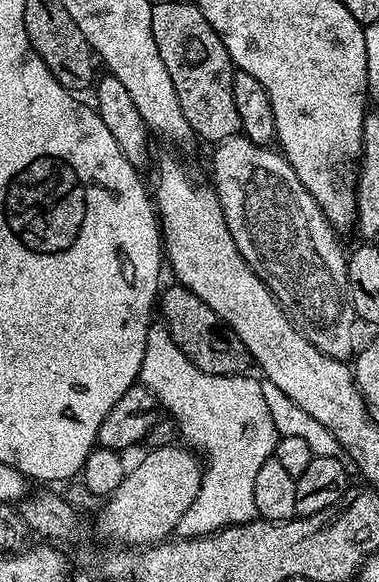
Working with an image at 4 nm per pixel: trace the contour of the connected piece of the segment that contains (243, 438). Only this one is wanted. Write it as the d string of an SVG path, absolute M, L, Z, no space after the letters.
M160 323L153 324L146 335L146 355L142 359L138 381L156 394L157 402L163 408L165 405L172 412L169 413L171 420L176 422L183 444L196 451L204 449L203 456L206 460L202 465L204 471L202 483L198 487L198 495L194 503L190 503L186 515L178 519L176 533L181 538L206 537L226 525L241 525L253 520L256 517L254 478L262 468L262 463L266 463L266 459L275 454L278 440L276 421L272 418L272 409L268 406L267 395L264 394L265 386L263 384L260 386L252 375L238 377L210 375L194 367L194 363L190 363L190 359L182 355L178 343L174 343L168 328Z

